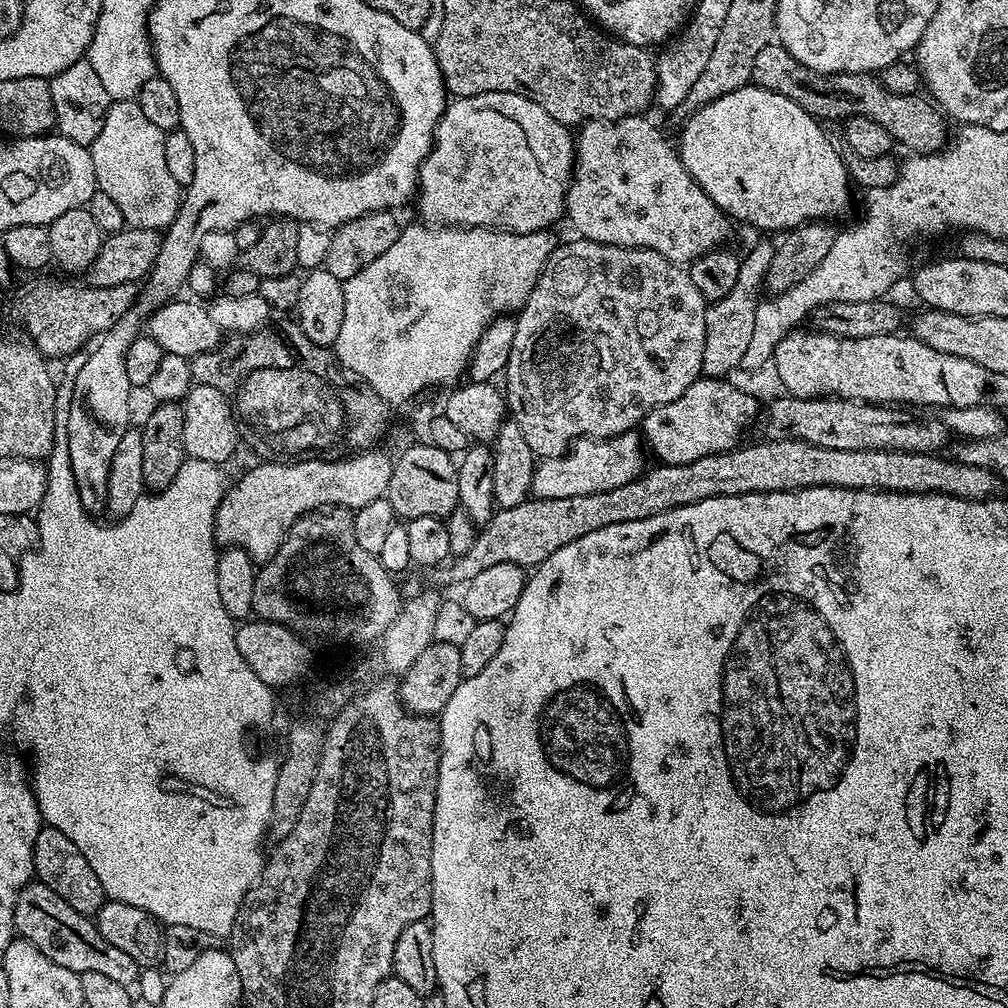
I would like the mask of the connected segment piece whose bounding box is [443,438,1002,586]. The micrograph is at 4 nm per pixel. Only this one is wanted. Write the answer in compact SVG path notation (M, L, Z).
M764 440L762 444L745 443L728 452L710 454L694 462L649 467L644 475L626 482L626 486L618 486L618 490L582 494L578 498L527 498L513 508L493 511L488 523L477 531L476 541L470 550L455 557L443 569L444 576L450 583L460 586L498 563L535 566L550 558L554 550L570 546L574 538L602 530L602 526L650 518L706 498L834 486L871 492L941 492L947 496L985 501L995 497L999 493L996 491L1002 487L1000 477L982 466L961 464L955 458L943 460L943 455L930 452L830 450L801 440Z

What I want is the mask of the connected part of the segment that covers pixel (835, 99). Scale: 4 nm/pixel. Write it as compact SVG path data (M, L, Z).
M778 42L768 44L759 52L751 83L757 88L782 94L782 98L790 98L790 102L798 102L802 110L821 122L843 122L849 116L871 118L886 130L886 134L892 136L899 147L901 144L902 147L909 148L907 151L912 154L938 152L948 142L947 119L931 99L920 94L894 94L886 90L886 86L882 86L879 75L870 72L822 74L818 70L810 70L810 66L802 66L802 62L798 62L798 58L794 58L794 54L790 54L790 50L786 50Z

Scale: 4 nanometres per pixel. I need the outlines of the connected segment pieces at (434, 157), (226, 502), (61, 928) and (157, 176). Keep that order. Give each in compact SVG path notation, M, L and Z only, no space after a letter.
M483 92L453 99L436 123L432 148L420 164L418 201L425 216L421 217L432 226L490 228L518 234L543 232L565 215L564 197L568 195L575 162L576 145L569 125L550 118L538 102L509 92Z
M373 446L345 460L313 458L291 462L260 462L225 491L216 511L216 543L241 548L256 562L269 560L301 516L329 506L355 510L381 499L390 486L393 457Z
M29 882L18 895L14 906L14 923L16 932L23 939L29 940L50 962L58 962L58 966L66 966L66 970L77 974L93 972L103 974L113 982L132 986L139 981L142 971L140 964L130 958L130 954L118 950L114 942L106 942L98 930L95 919L78 914L74 906L66 906L50 886L39 882Z
M116 100L107 110L101 133L89 147L97 189L117 203L129 227L161 231L177 216L182 189L166 167L165 135L147 120L135 100Z

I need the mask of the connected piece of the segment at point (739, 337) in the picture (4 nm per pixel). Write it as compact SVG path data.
M771 243L756 244L748 253L743 253L734 290L730 290L726 298L711 301L705 307L706 346L702 350L702 372L705 377L724 378L727 377L727 372L743 365L754 331L754 310L762 299L766 270L770 270L770 258L774 258L774 247Z

